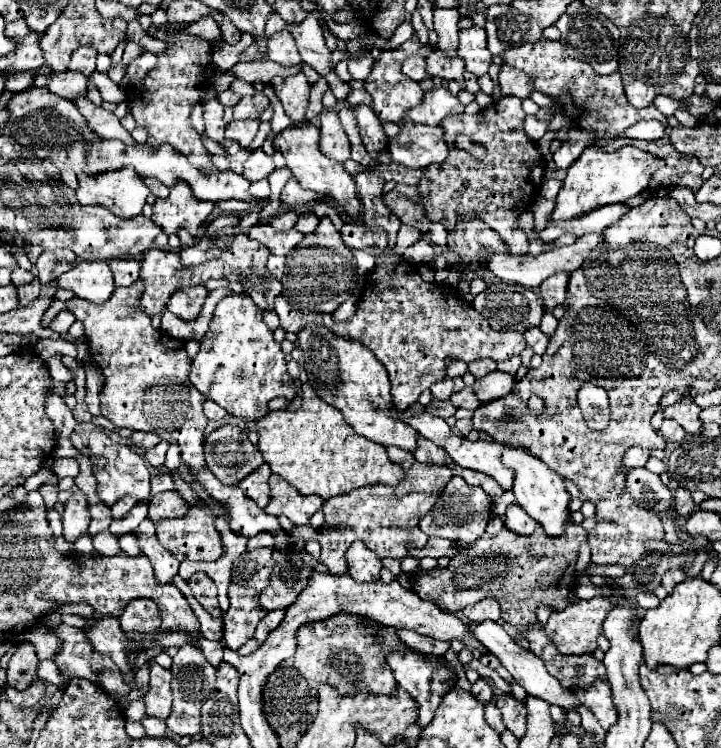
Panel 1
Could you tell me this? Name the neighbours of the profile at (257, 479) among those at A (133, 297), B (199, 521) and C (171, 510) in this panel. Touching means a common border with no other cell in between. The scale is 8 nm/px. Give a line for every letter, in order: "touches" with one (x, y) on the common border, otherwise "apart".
A: touches (249, 497)
B: apart
C: apart

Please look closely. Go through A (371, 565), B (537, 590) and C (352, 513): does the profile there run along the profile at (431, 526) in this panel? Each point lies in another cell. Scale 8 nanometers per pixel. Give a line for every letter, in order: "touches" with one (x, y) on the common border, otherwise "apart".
A: apart
B: touches (476, 538)
C: touches (424, 515)

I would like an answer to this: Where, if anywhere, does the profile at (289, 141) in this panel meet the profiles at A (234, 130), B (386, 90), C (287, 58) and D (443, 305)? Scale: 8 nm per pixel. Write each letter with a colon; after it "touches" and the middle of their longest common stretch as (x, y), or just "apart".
A: apart
B: apart
C: apart
D: touches (358, 197)

